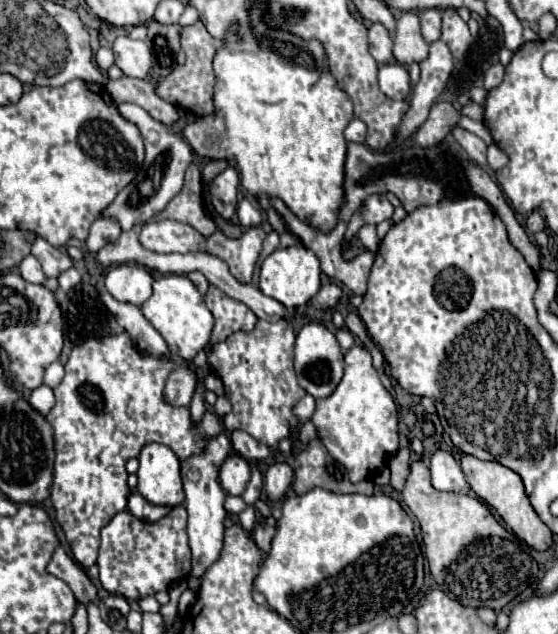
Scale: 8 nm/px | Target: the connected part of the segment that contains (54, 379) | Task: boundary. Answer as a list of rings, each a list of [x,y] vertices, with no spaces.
[[[55,361],[45,371],[45,385],[51,387],[51,389],[55,389],[61,383],[61,379],[63,379],[63,365],[59,361]]]

